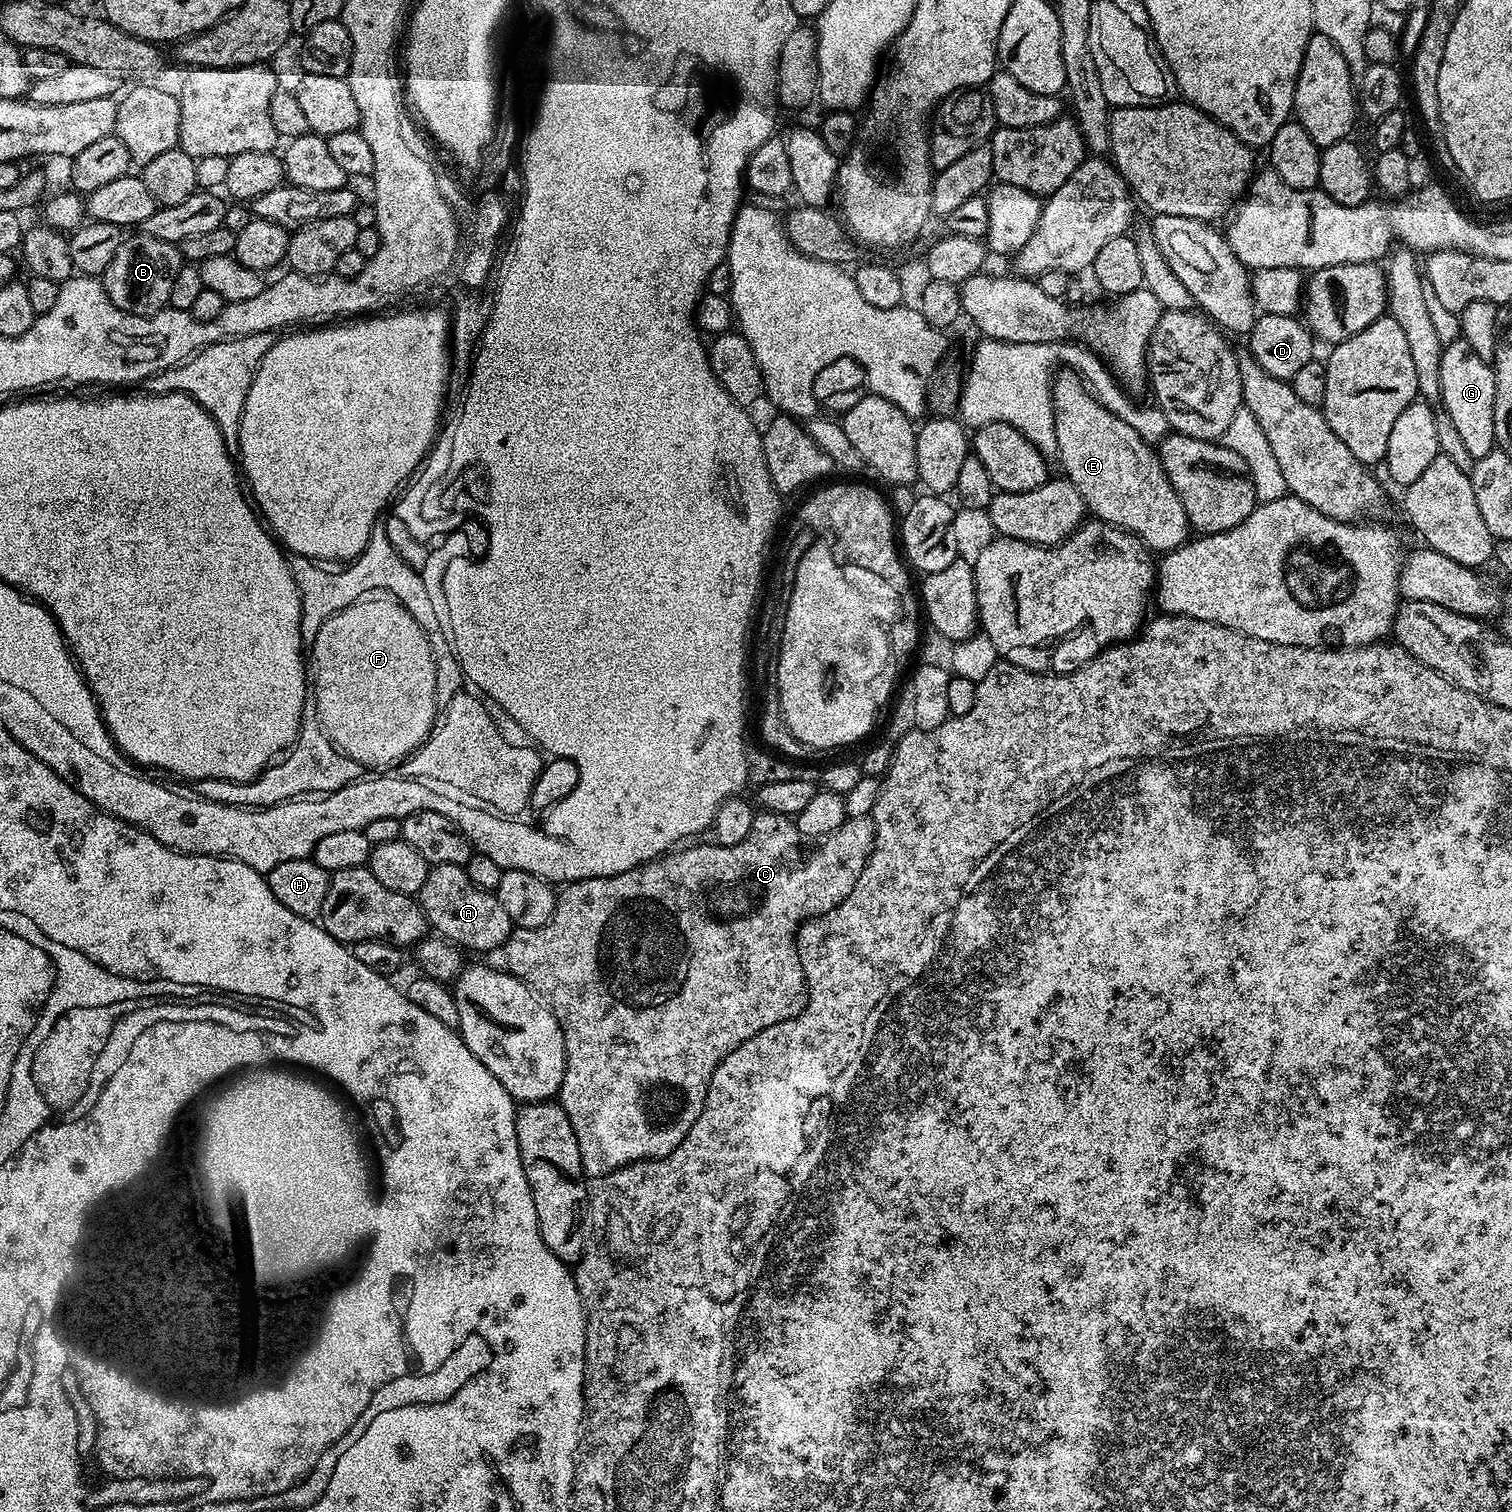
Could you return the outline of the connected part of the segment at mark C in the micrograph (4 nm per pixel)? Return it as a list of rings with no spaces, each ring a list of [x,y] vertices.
[[[760,810],[757,811],[756,817],[754,818],[754,826],[750,830],[750,834],[746,834],[746,838],[742,842],[738,842],[737,845],[726,846],[709,842],[709,844],[700,844],[697,848],[688,848],[685,852],[680,852],[681,850],[669,851],[663,856],[656,857],[655,860],[649,860],[639,864],[636,868],[619,872],[613,876],[595,876],[589,880],[575,880],[575,882],[567,885],[567,887],[559,893],[554,914],[541,928],[513,927],[510,938],[502,949],[502,955],[504,955],[505,960],[503,963],[506,965],[507,971],[517,976],[527,988],[532,989],[541,1000],[547,1003],[560,1023],[560,1029],[564,1035],[564,1077],[562,1078],[562,1086],[558,1093],[558,1102],[566,1110],[566,1114],[570,1118],[570,1126],[574,1126],[574,1134],[578,1138],[578,1150],[580,1151],[580,1161],[584,1167],[585,1177],[604,1176],[607,1172],[624,1168],[626,1165],[633,1164],[639,1160],[661,1160],[664,1156],[670,1155],[673,1150],[684,1141],[686,1134],[690,1130],[690,1126],[694,1126],[698,1114],[702,1114],[702,1106],[706,1102],[706,1094],[708,1093],[708,1083],[717,1066],[723,1062],[735,1048],[742,1046],[742,1042],[746,1042],[750,1038],[754,1038],[754,1034],[766,1030],[766,1026],[774,1026],[778,1022],[786,1022],[790,1018],[794,1018],[807,1006],[808,983],[802,970],[800,949],[798,947],[800,925],[806,920],[811,920],[813,916],[821,916],[823,912],[834,910],[834,906],[841,904],[846,898],[846,894],[850,894],[850,890],[854,890],[854,882],[858,882],[858,878],[870,858],[872,848],[876,844],[876,825],[873,824],[871,819],[867,816],[849,818],[845,820],[841,828],[834,830],[829,836],[823,837],[818,844],[820,849],[818,849],[813,856],[806,857],[805,860],[800,860],[800,843],[802,843],[800,832],[796,829],[795,823],[793,823],[789,817],[778,814],[777,812],[765,812]]]

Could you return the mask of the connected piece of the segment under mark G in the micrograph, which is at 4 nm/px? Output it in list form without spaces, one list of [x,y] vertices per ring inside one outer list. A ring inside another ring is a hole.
[[[1463,338],[1443,345],[1441,354],[1441,396],[1442,412],[1449,416],[1454,429],[1458,430],[1467,452],[1475,461],[1486,458],[1497,447],[1494,434],[1494,398],[1496,397],[1496,374],[1489,361],[1478,358],[1470,350],[1470,342]]]

